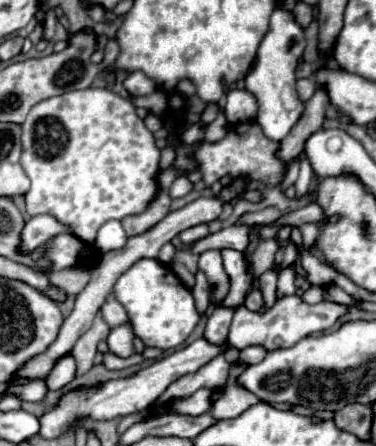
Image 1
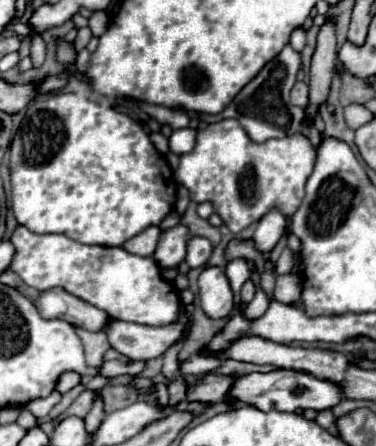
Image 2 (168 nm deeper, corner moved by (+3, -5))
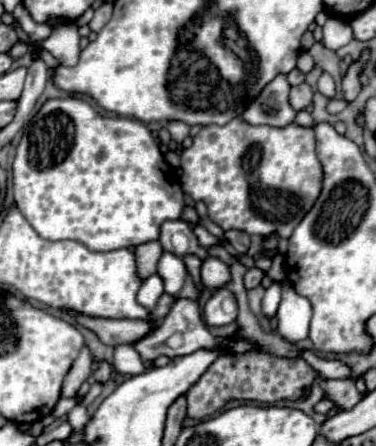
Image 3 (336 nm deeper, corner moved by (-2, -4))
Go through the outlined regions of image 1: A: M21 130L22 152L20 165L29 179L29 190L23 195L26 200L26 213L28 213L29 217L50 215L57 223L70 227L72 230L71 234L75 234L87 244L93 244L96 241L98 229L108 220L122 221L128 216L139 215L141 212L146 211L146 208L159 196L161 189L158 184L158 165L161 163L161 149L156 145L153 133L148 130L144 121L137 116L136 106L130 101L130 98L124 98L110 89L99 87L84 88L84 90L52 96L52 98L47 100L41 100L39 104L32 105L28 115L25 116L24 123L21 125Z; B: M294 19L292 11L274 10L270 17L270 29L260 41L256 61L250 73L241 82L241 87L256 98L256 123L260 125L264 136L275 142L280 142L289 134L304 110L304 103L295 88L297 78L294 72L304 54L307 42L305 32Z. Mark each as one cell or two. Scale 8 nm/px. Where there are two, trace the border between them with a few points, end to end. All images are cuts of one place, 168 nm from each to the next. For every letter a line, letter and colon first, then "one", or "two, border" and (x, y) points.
A: one
B: one

